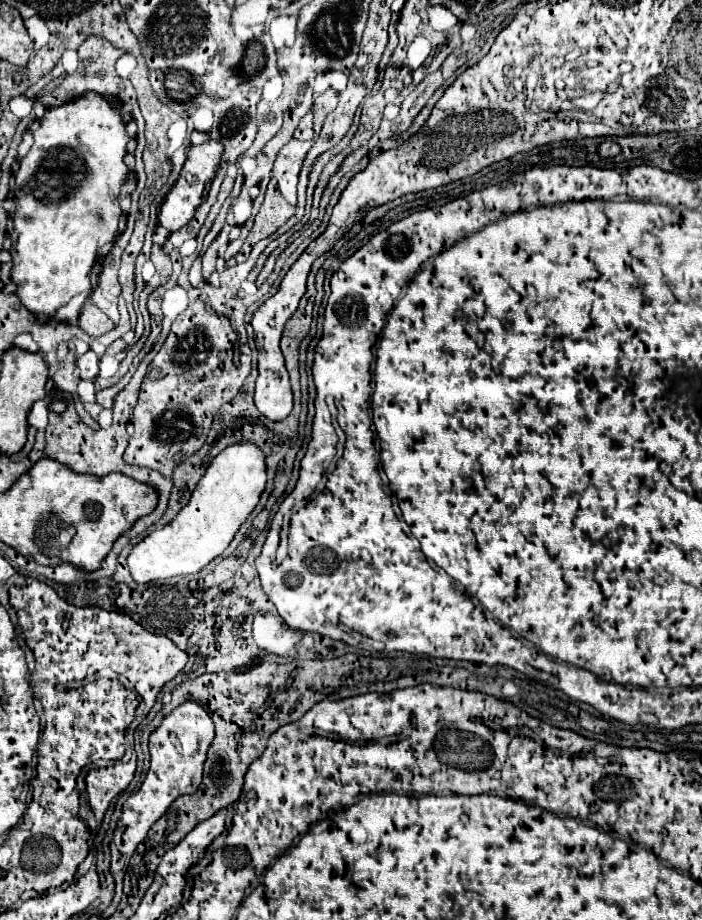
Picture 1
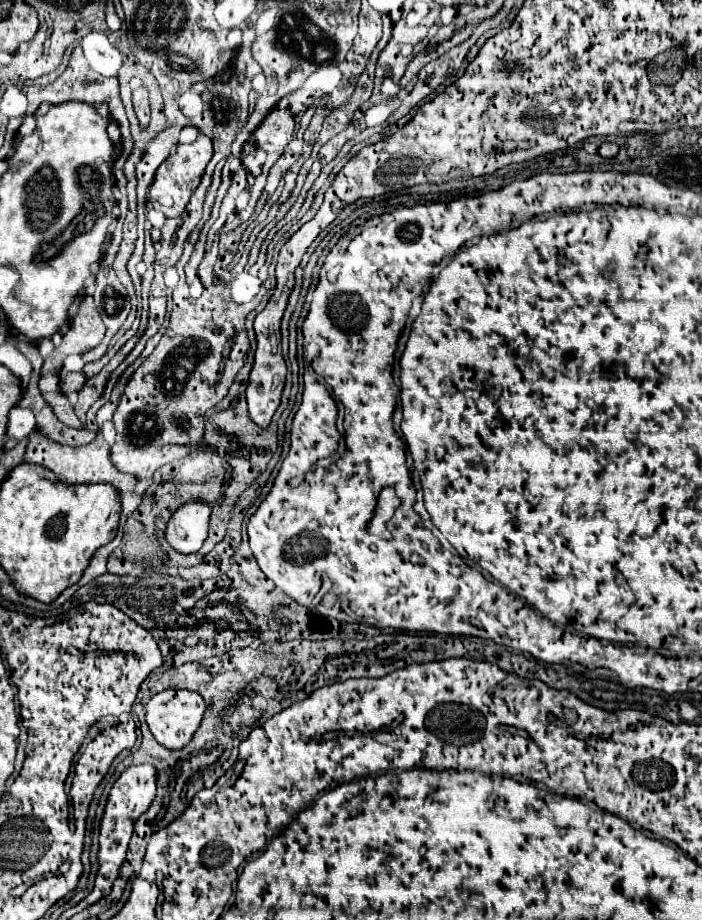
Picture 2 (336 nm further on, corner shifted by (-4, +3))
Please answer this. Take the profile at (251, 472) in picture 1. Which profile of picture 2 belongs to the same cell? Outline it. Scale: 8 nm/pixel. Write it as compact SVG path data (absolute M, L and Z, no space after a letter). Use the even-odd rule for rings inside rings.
M191 499L179 505L179 509L171 515L165 529L165 543L181 553L191 555L201 549L207 539L211 519L211 505L203 499Z

